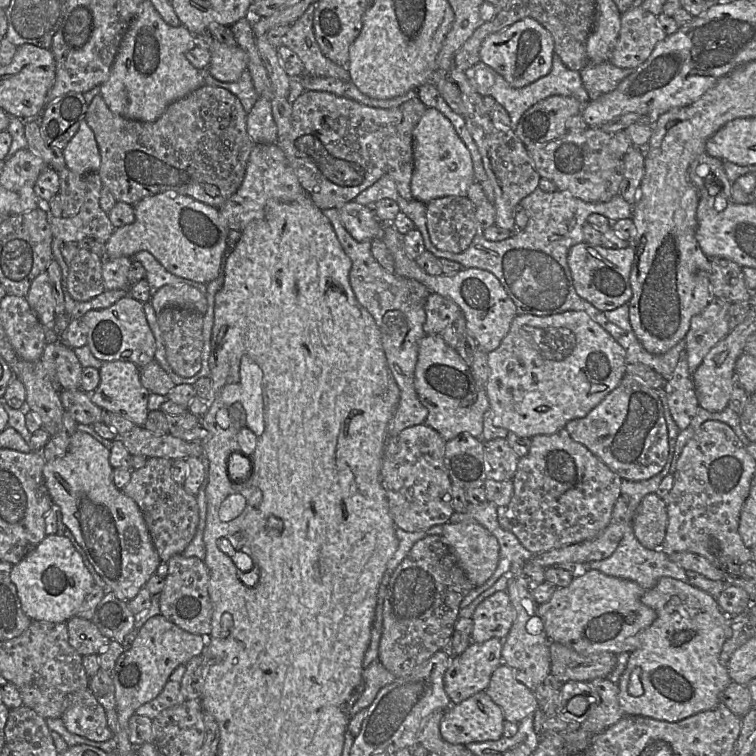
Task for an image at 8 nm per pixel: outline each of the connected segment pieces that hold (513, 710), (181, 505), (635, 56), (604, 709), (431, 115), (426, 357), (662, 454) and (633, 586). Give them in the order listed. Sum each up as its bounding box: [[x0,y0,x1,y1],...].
[[485,663,539,723],[122,458,199,563],[608,6,667,69],[579,678,624,735],[411,107,475,204],[414,334,490,441],[564,374,668,480],[538,569,656,654]]

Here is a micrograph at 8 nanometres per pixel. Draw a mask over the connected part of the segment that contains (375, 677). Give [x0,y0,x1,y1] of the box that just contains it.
[351,634,396,717]

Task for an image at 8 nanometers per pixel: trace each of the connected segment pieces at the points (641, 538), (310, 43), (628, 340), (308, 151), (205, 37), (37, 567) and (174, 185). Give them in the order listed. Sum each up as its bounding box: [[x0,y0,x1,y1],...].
[[632,493,668,549],[282,2,351,81],[425,188,686,381],[277,91,402,209],[196,32,248,82],[10,534,94,623],[86,84,255,208]]

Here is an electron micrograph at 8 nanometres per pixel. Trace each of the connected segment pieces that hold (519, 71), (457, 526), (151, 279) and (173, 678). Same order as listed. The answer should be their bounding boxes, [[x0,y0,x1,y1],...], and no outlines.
[[480,17,554,88],[441,522,499,587],[132,251,206,297],[135,665,186,719]]

